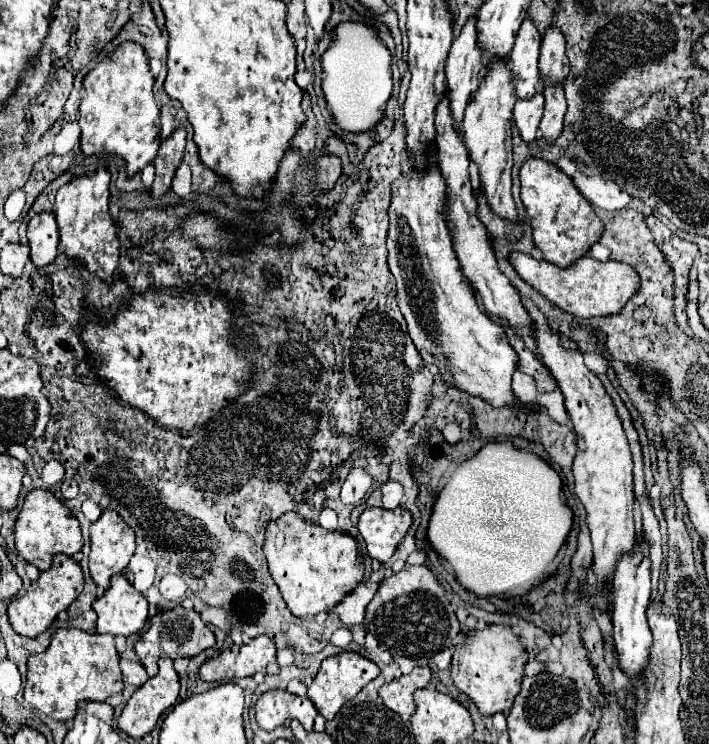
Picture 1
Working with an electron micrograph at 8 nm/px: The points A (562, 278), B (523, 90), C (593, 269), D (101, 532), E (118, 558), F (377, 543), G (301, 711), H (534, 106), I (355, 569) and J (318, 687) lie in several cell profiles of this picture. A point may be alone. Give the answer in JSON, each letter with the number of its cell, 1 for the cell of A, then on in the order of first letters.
{"A":1,"B":2,"C":1,"D":3,"E":3,"F":4,"G":5,"H":6,"I":7,"J":8}

